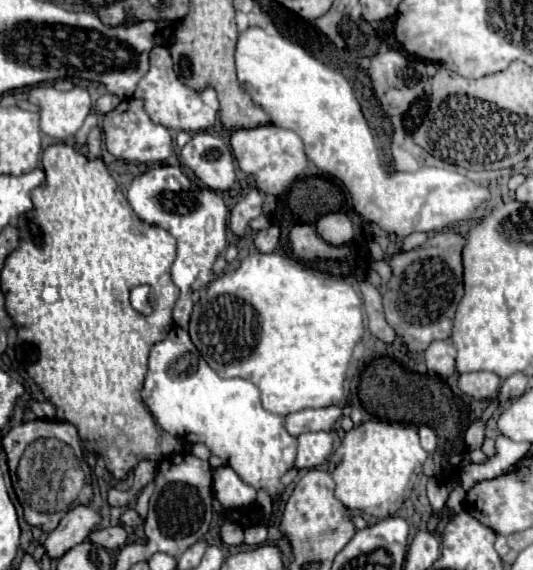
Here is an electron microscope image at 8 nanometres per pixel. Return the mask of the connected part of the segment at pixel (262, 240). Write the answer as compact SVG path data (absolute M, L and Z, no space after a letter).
M270 226L268 230L260 230L254 238L256 250L258 252L274 252L274 248L278 246L278 236L280 236L278 226Z

